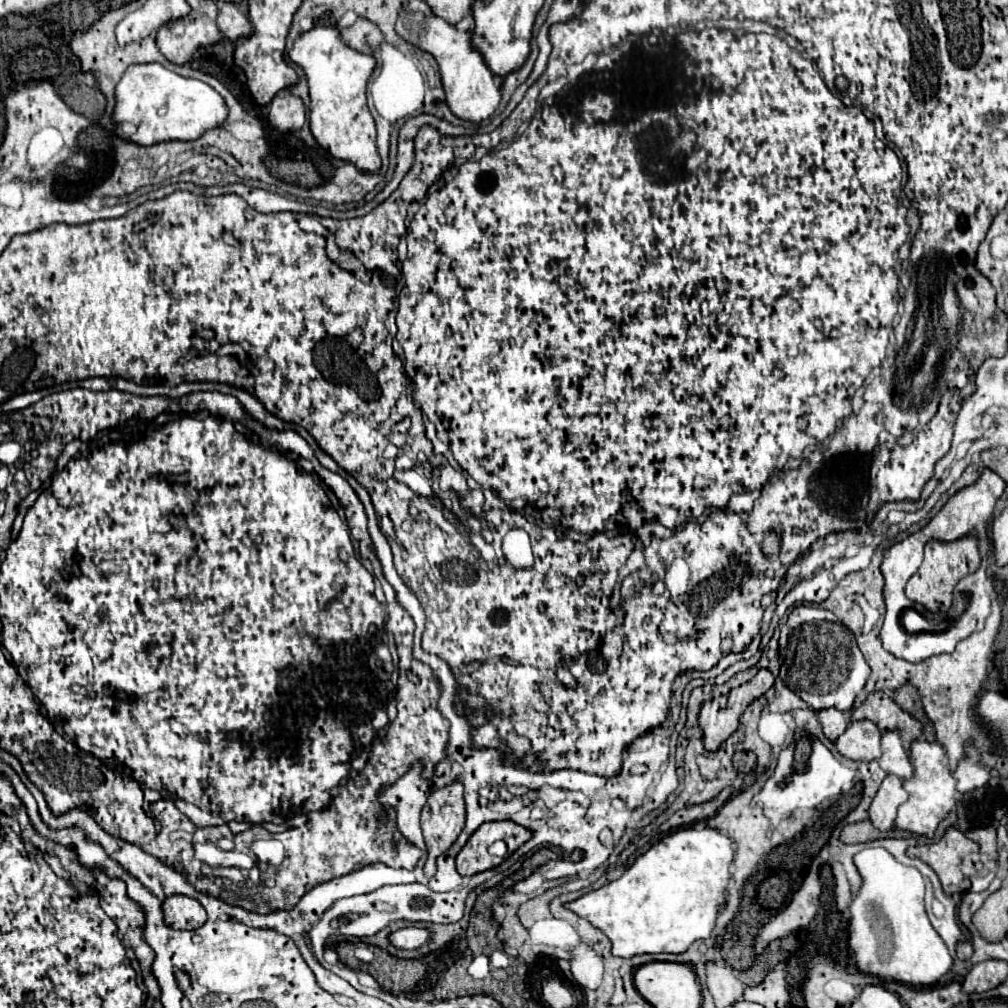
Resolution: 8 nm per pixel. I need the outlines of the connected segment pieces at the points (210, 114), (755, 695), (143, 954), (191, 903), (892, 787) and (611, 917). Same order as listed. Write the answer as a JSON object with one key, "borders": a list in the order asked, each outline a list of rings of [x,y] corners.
{"borders":[[[[159,63],[131,65],[121,77],[115,89],[115,123],[133,125],[135,131],[123,133],[137,145],[157,145],[165,141],[193,141],[205,131],[211,131],[225,123],[229,109],[225,99],[207,83],[199,79],[181,77],[175,71],[165,69]]],[[[767,669],[759,673],[745,685],[731,689],[729,695],[722,695],[706,701],[698,715],[698,723],[703,727],[703,743],[707,751],[717,751],[721,743],[729,739],[739,729],[739,719],[753,699],[759,699],[771,685],[773,675]]],[[[131,947],[135,951],[137,961],[141,963],[141,973],[147,975],[151,971],[151,961],[155,959],[155,953],[151,947]]],[[[173,895],[163,903],[165,923],[173,929],[197,929],[207,921],[207,913],[197,899]]],[[[887,775],[869,807],[869,821],[881,831],[893,829],[897,819],[897,809],[905,801],[907,801],[907,791],[903,789],[901,779],[897,779],[897,775]]],[[[711,827],[677,828],[653,845],[647,853],[639,855],[635,863],[615,881],[605,887],[585,893],[573,903],[567,903],[573,913],[587,919],[593,927],[603,931],[611,941],[611,953],[615,957],[635,957],[643,953],[683,953],[691,943],[707,939],[715,929],[715,919],[721,905],[725,905],[725,889],[729,883],[729,865],[733,861],[733,841]]]]}

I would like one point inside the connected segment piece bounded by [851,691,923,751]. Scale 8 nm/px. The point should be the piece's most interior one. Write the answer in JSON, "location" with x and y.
{"location":[880,708]}

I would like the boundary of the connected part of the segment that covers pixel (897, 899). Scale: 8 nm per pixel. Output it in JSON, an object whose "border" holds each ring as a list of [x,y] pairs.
{"border":[[[863,849],[855,855],[855,865],[863,877],[863,887],[853,899],[851,925],[849,925],[849,947],[855,953],[855,963],[861,973],[879,975],[883,979],[895,979],[913,987],[931,987],[943,975],[947,975],[953,967],[953,957],[949,955],[947,945],[939,937],[939,933],[931,927],[929,917],[925,913],[923,897],[925,897],[925,881],[915,867],[907,867],[899,863],[885,849]]]}

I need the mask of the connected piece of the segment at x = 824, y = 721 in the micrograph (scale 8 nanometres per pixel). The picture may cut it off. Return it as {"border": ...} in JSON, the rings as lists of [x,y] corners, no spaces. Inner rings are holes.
{"border":[[[823,709],[817,715],[819,715],[819,721],[823,725],[823,733],[831,741],[835,741],[849,725],[849,715],[843,711],[837,711],[837,709]]]}

